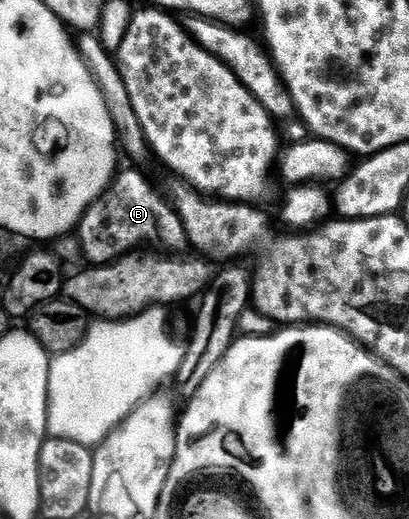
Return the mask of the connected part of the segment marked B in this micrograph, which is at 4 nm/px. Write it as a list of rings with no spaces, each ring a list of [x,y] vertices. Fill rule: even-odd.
[[[118,171],[113,180],[109,183],[105,193],[89,207],[81,216],[81,222],[75,229],[75,236],[81,239],[81,252],[86,256],[90,265],[109,264],[112,260],[125,255],[126,252],[136,249],[144,240],[158,240],[166,244],[166,249],[181,250],[186,247],[185,231],[179,214],[173,208],[172,203],[164,195],[161,196],[153,189],[153,184],[141,172]]]

